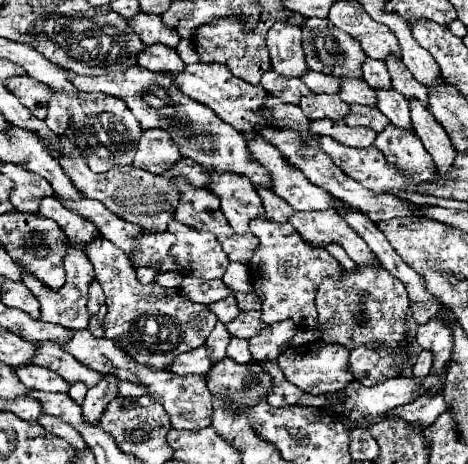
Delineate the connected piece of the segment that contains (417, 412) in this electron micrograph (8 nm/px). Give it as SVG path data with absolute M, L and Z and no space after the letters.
M438 391L438 395L430 395L424 393L420 395L416 401L408 403L408 405L400 405L394 411L390 411L390 417L404 417L410 423L420 423L422 427L428 427L436 421L436 417L440 413L444 413L446 407L446 399L442 395L442 391Z

